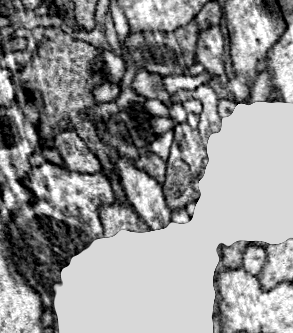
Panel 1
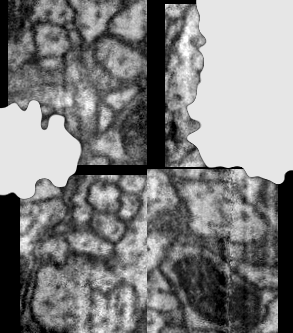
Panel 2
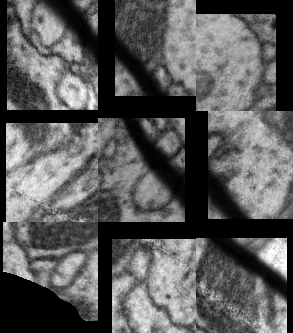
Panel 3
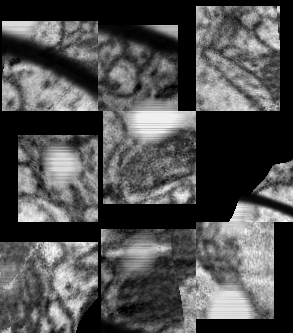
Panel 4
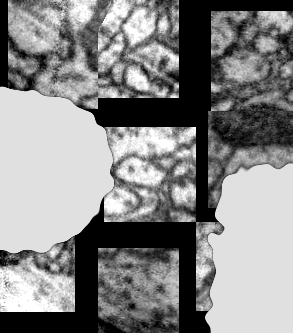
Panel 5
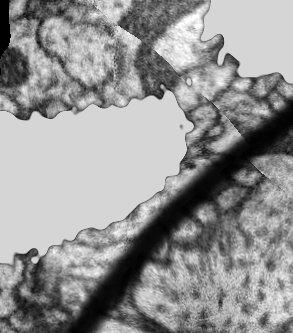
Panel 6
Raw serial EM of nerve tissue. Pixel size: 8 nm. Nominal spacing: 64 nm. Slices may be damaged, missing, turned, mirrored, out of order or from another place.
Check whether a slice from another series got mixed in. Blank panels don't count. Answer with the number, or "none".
1

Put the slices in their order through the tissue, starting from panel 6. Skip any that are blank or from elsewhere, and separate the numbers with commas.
6, 5, 2, 3, 4

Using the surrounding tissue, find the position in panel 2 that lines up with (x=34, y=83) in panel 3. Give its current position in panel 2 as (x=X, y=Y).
(x=28, y=0)

